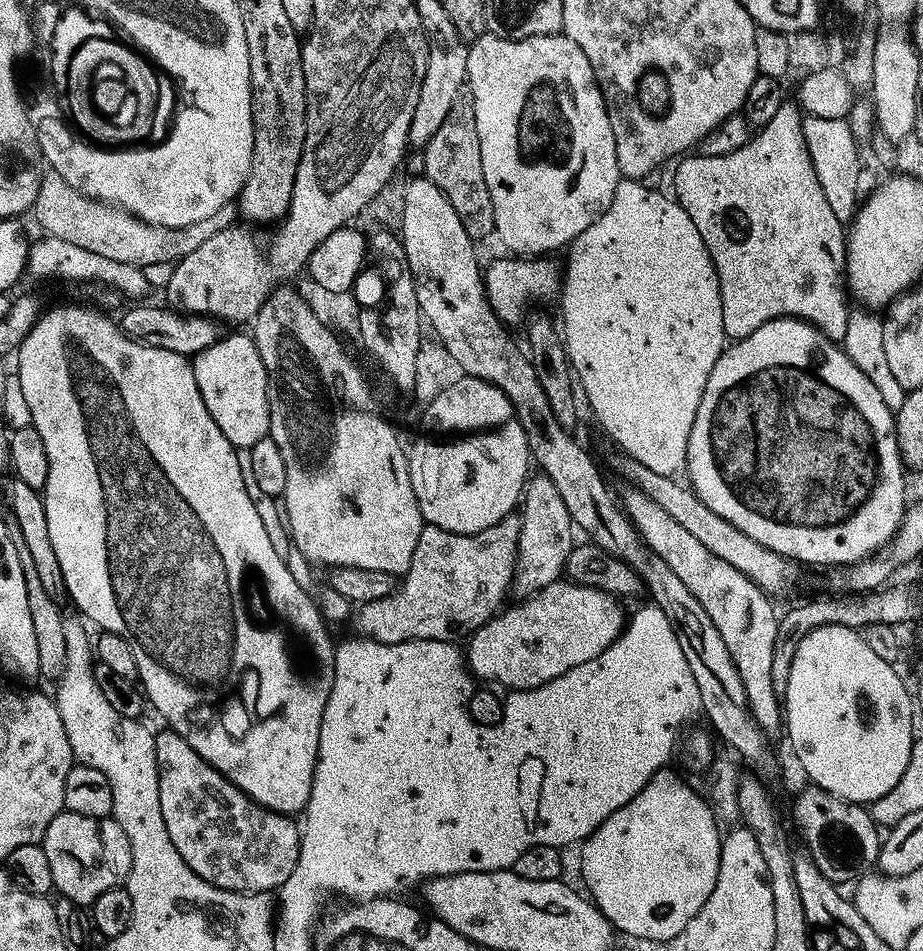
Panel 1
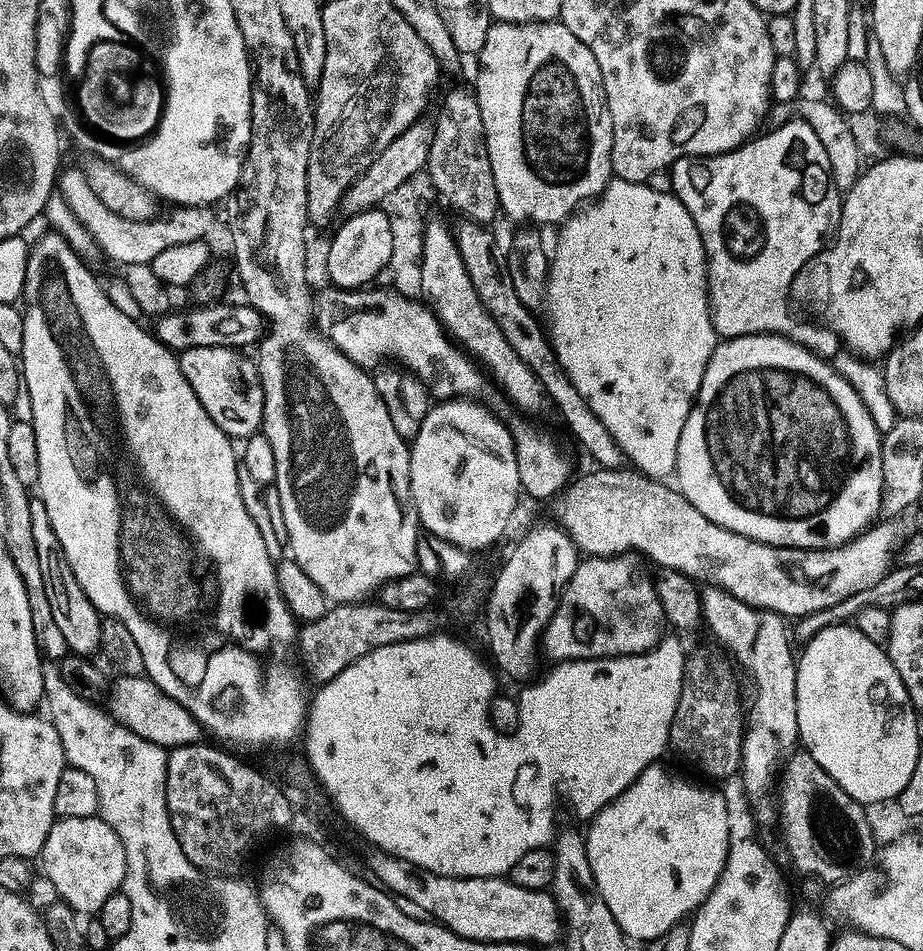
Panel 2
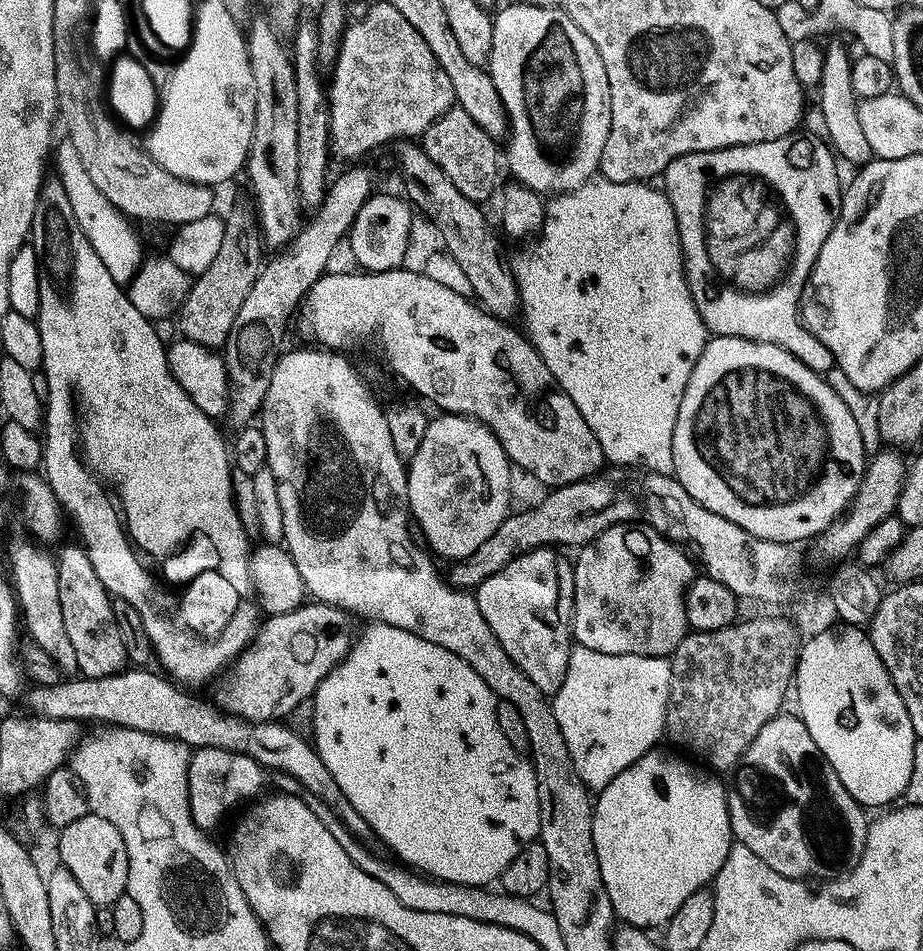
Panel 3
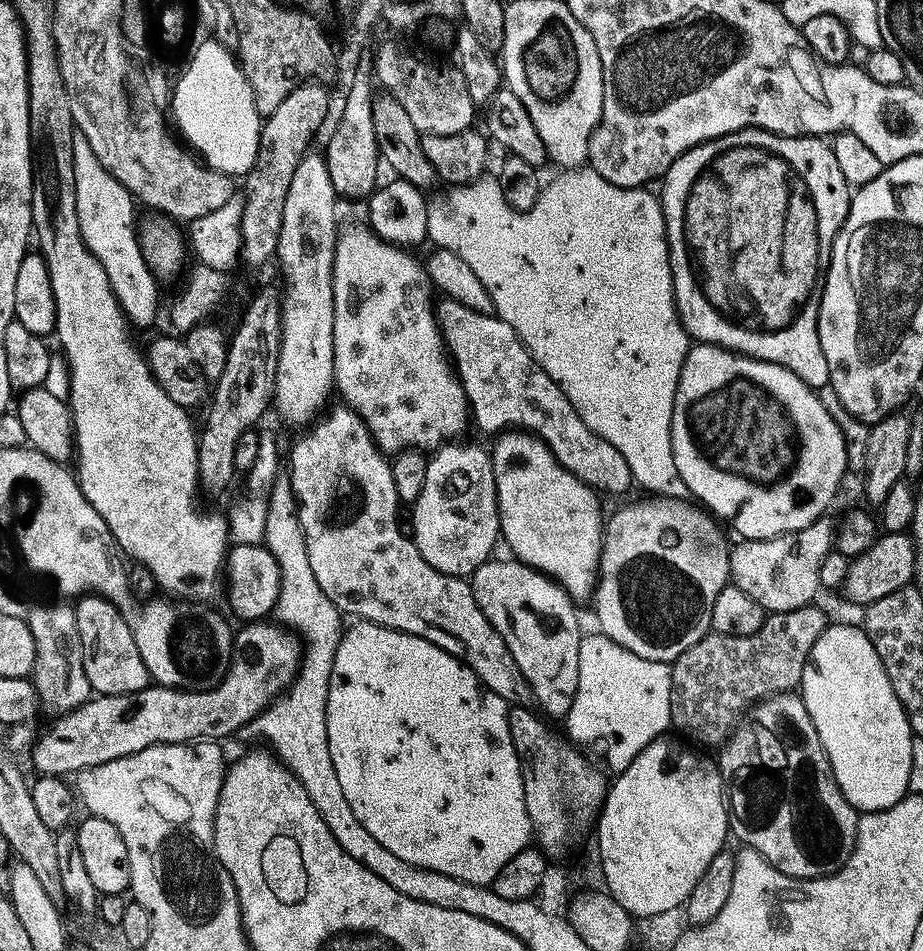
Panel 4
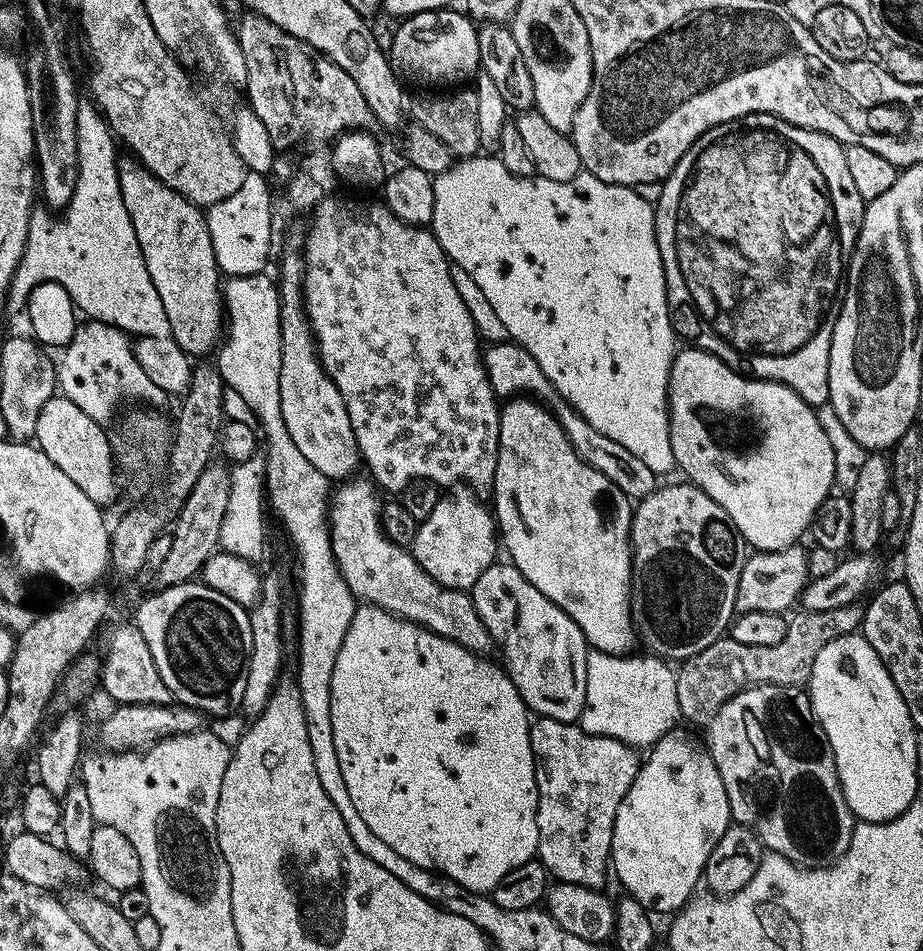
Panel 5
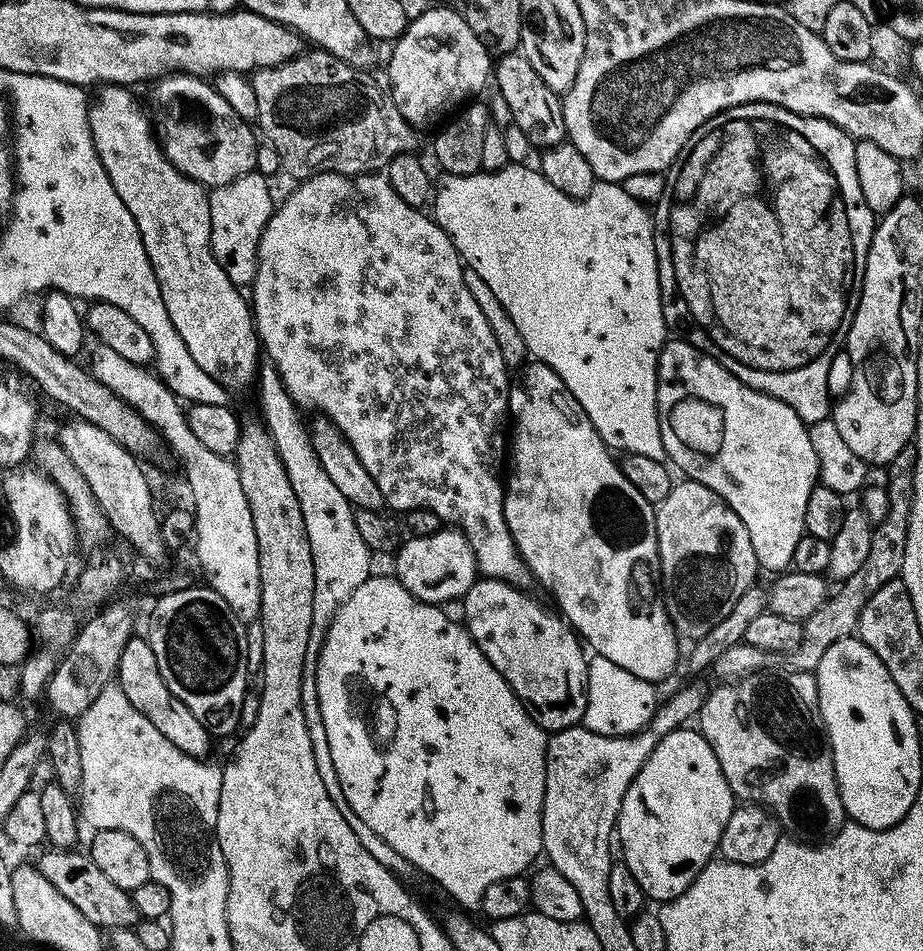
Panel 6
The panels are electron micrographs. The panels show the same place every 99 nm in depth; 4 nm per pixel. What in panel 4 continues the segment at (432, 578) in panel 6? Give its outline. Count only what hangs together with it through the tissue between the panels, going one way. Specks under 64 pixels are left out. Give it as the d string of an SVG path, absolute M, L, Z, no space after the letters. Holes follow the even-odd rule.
M449 442L441 444L427 457L426 478L422 492L411 505L412 529L410 535L415 540L422 558L434 566L443 576L471 577L493 555L492 547L501 539L500 511L496 505L496 479L492 469L489 449L476 444Z

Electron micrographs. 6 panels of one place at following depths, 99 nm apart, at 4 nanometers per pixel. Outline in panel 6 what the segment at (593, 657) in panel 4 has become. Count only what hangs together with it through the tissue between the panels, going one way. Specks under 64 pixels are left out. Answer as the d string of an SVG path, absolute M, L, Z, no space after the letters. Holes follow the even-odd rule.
M593 655L588 662L587 702L582 726L604 737L631 736L639 732L657 710L656 688L653 681L638 678L630 674L630 670L622 670L622 666L615 665L610 659Z

